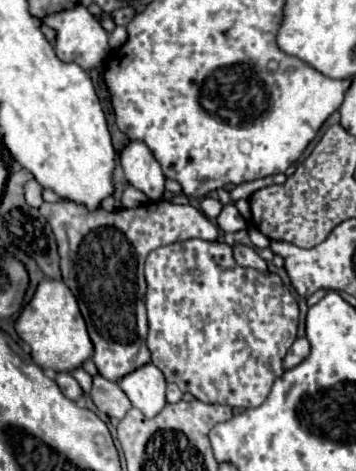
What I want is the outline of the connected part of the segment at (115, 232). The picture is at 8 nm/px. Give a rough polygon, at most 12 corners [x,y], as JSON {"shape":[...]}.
{"shape":[[167,199],[115,213],[43,203],[93,363],[151,359],[145,257],[219,231]]}

